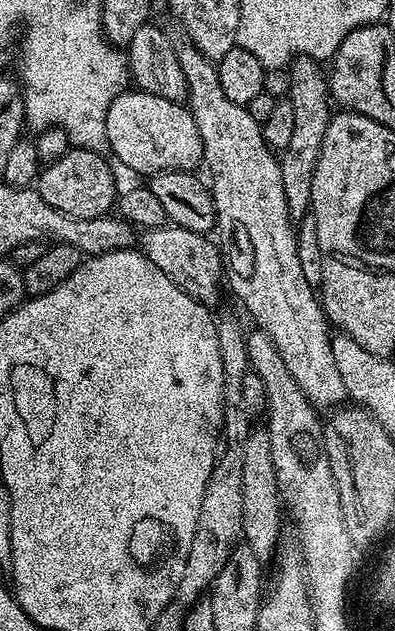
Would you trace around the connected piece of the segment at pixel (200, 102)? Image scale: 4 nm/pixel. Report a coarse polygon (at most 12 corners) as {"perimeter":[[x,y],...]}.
{"perimeter":[[175,45],[225,281],[316,410],[348,400],[263,126]]}

